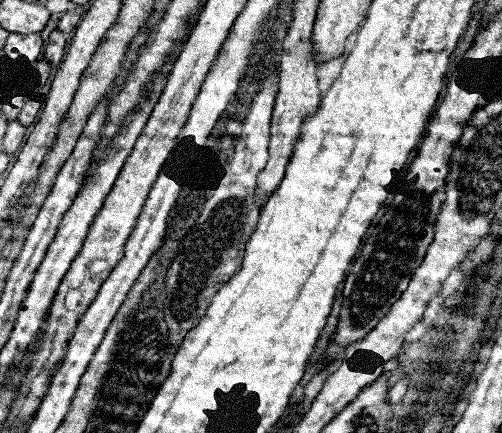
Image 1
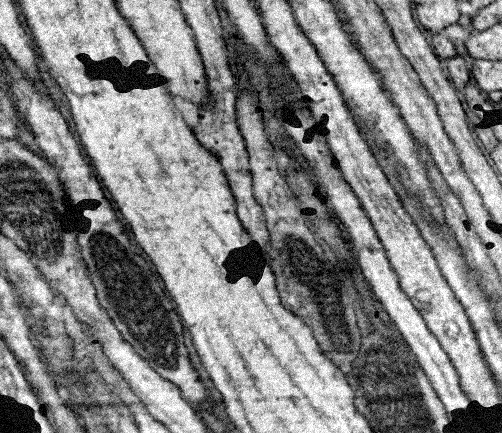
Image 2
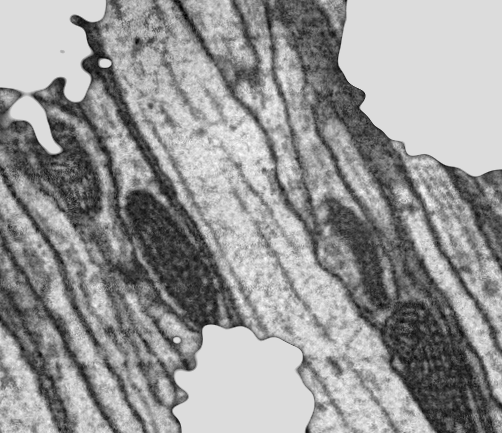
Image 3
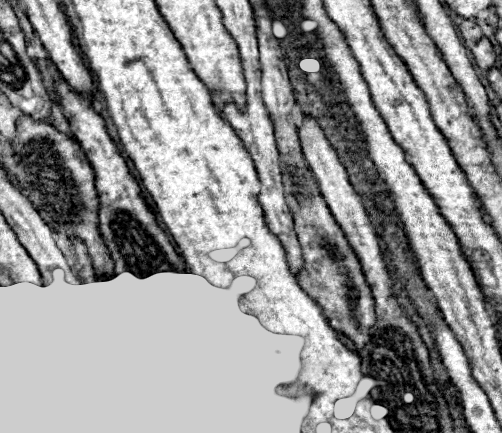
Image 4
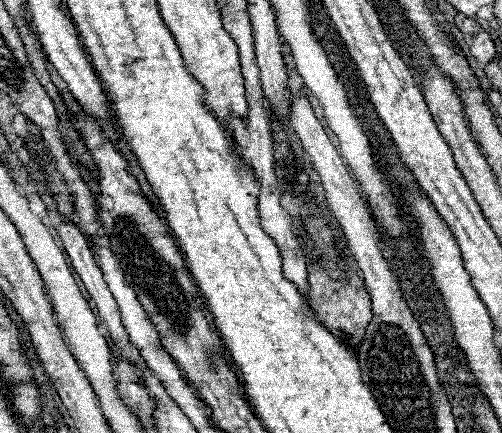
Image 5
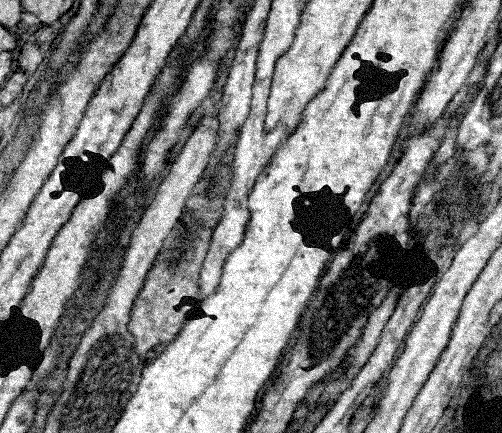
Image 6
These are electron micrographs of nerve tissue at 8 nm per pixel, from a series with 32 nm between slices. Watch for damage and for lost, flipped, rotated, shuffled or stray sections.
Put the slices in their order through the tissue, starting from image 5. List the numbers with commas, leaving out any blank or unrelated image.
5, 6, 4, 3, 2, 1

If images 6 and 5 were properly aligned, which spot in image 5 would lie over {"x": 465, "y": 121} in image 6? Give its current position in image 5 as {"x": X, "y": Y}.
{"x": 46, "y": 96}

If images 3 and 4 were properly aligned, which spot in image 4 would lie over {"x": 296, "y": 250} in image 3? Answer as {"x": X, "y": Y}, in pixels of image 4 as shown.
{"x": 277, "y": 273}

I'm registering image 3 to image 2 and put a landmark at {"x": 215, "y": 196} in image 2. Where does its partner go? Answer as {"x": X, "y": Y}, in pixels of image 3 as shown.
{"x": 254, "y": 155}

